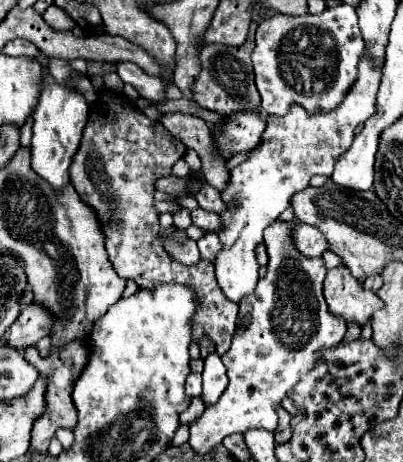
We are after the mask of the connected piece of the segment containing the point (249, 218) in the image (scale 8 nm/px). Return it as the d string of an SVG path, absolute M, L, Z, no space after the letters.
M364 49L356 83L336 111L308 115L304 107L292 105L284 117L270 115L260 145L252 149L244 163L230 171L228 187L222 191L226 209L220 213L222 227L218 231L224 249L216 259L216 281L230 301L240 305L244 295L250 295L256 289L260 269L256 247L264 243L264 229L290 207L292 195L306 189L314 175L332 175L336 159L350 149L358 123L376 115L376 91L382 67L384 65L372 67L368 49Z

